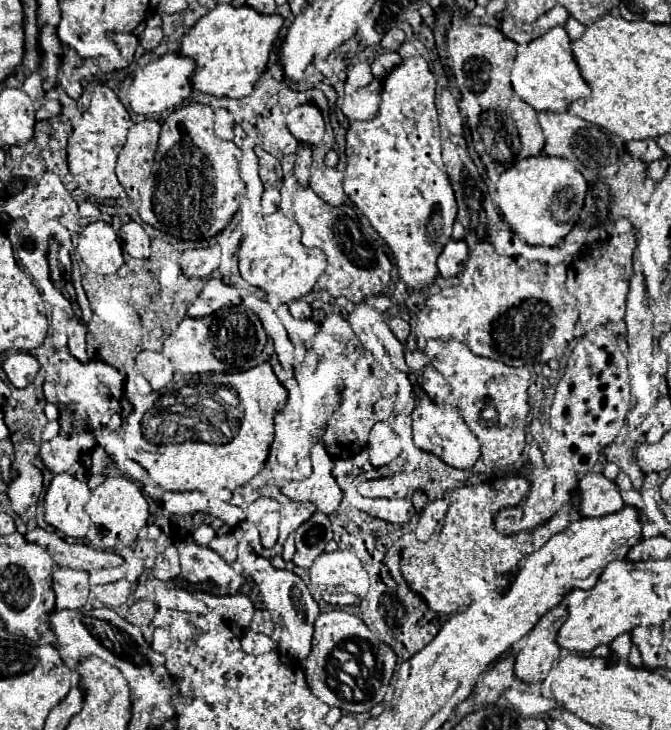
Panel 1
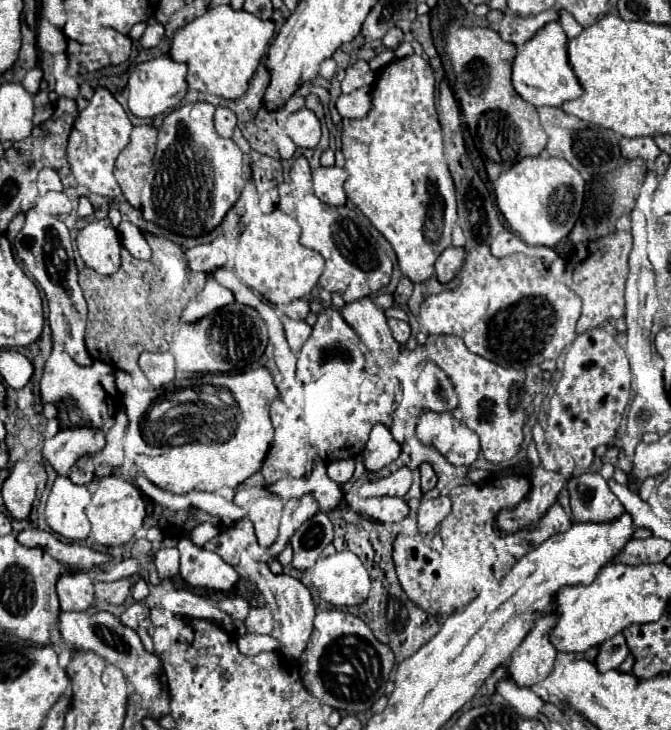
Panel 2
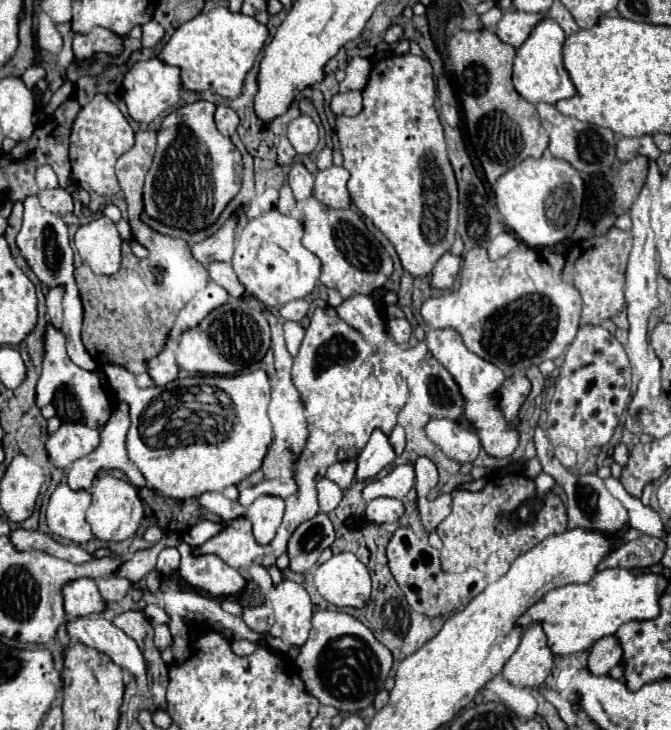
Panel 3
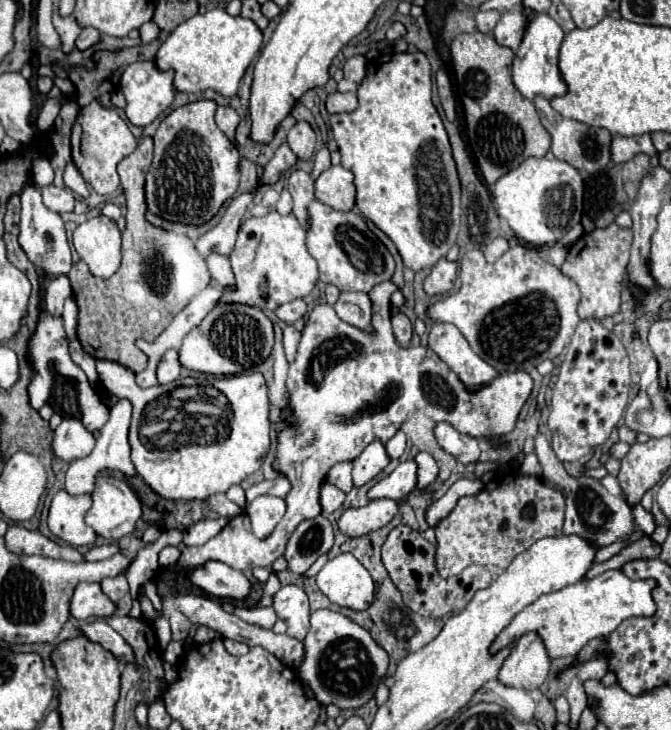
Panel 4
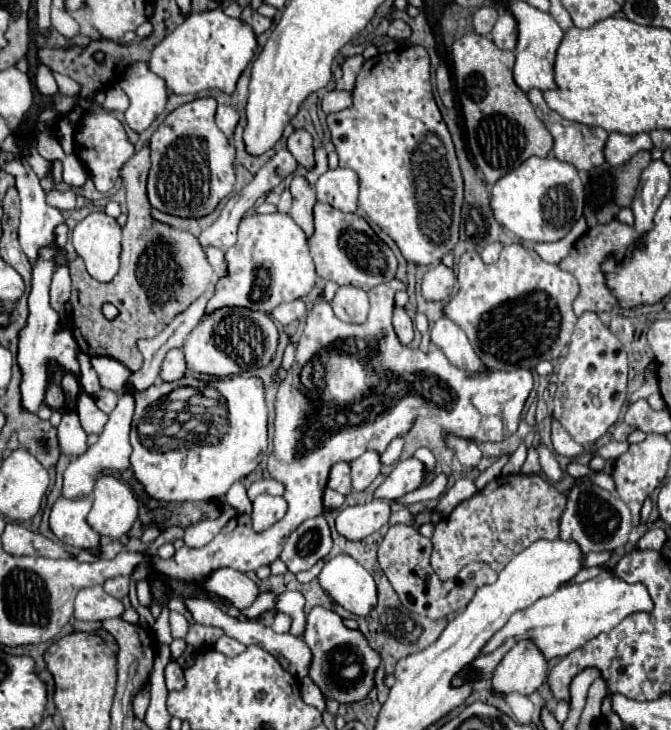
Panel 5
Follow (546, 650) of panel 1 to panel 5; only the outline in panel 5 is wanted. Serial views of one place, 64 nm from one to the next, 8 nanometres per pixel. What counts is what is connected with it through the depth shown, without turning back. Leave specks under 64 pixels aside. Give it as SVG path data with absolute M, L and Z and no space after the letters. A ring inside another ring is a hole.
M518 642L494 670L490 684L494 694L532 694L546 678L546 660L530 642Z

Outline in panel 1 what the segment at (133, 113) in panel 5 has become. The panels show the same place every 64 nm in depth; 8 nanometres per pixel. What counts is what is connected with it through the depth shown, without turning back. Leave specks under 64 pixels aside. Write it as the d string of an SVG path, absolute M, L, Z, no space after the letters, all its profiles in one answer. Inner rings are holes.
M164 54L152 62L140 66L132 76L132 88L128 92L130 110L138 116L156 116L164 110L170 110L182 104L190 96L190 74L194 70L192 60L178 54Z

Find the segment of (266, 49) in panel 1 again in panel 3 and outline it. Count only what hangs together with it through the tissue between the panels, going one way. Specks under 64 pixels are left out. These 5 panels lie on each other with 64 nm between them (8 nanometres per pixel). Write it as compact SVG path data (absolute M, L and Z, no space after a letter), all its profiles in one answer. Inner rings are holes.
M214 8L208 14L198 14L196 18L182 24L160 52L164 64L180 68L182 88L194 92L214 92L222 98L236 98L242 90L242 82L248 70L254 66L268 38L266 26L256 22L252 16L232 14L228 8Z

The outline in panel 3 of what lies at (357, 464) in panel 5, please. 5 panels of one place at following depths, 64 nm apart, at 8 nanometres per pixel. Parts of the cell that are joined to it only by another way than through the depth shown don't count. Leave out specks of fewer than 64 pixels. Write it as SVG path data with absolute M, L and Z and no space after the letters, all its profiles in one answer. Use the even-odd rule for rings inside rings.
M374 430L368 444L360 452L360 456L356 458L356 464L358 464L356 482L364 482L368 478L374 478L382 468L392 464L394 458L396 458L396 454L394 454L388 438L380 430Z

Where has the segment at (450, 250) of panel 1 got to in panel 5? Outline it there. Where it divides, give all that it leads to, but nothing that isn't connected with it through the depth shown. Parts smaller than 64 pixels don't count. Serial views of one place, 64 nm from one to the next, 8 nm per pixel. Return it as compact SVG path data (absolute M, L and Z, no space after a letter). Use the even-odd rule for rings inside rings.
M438 264L434 268L430 268L424 274L422 280L422 296L428 302L442 302L450 296L452 288L454 288L454 272L450 268L446 268L444 264Z

